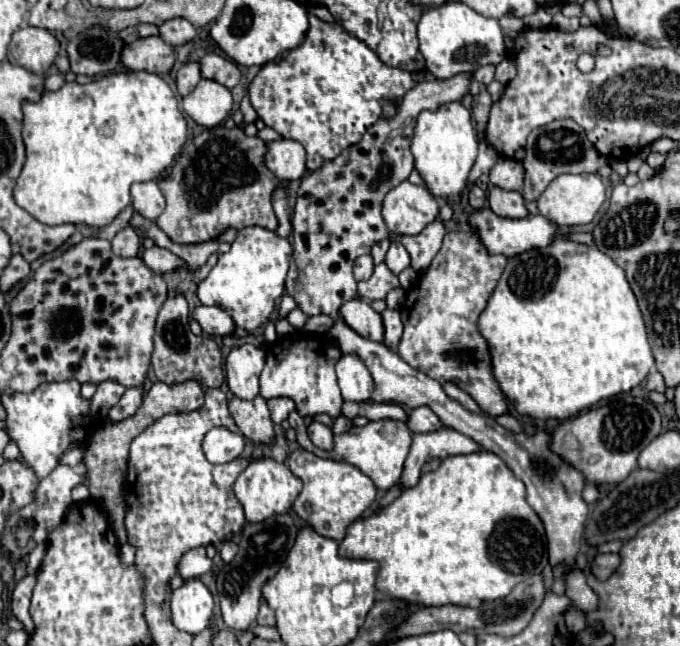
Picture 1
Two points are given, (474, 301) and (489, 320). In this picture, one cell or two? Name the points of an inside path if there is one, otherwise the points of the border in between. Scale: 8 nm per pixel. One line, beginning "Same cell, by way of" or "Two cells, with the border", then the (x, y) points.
Two cells, with the border (507, 258), (507, 264), (502, 272), (499, 284), (496, 286), (486, 308), (484, 308), (476, 322), (478, 332), (488, 343), (492, 374), (494, 375)

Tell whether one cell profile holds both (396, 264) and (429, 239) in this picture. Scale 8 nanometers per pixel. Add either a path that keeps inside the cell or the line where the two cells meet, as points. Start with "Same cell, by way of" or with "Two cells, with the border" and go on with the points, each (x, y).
Two cells, with the border (391, 241), (401, 242), (404, 245), (404, 248), (406, 248), (408, 254), (410, 254), (411, 267)

